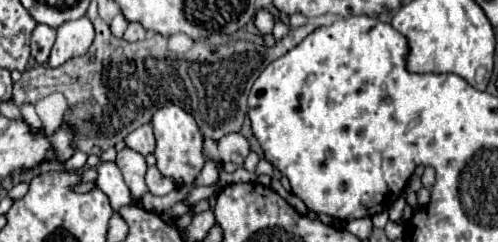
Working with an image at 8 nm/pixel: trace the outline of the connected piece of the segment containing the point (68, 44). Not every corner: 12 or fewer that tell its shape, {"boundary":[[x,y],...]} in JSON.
{"boundary":[[86,16],[58,28],[48,66],[84,56],[94,40]]}

